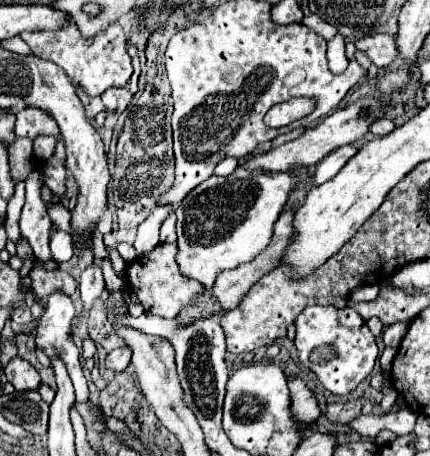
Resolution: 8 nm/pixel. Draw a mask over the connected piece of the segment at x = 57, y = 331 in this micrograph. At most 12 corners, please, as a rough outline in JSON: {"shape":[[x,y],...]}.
{"shape":[[53,293],[37,325],[35,347],[61,357],[77,403],[89,389],[71,335],[71,297]]}

